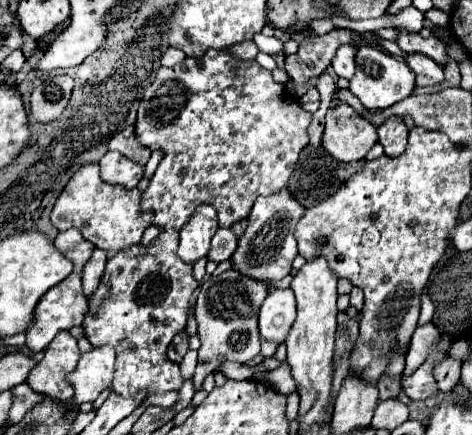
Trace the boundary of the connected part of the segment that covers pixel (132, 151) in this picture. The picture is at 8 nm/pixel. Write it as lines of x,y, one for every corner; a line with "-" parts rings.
135,126
125,128
115,138
111,138
109,150
119,150
119,152
123,152
123,156
129,156
131,160
135,160
139,164
147,164
147,160
151,156
151,150
139,144
137,134
135,134

